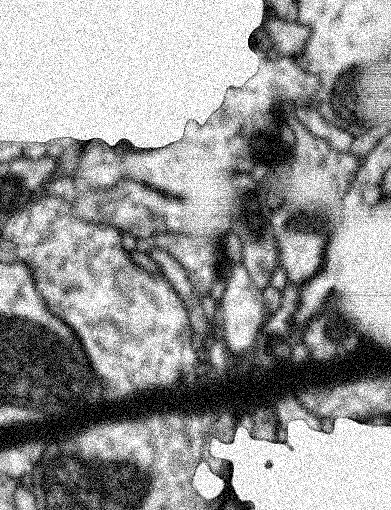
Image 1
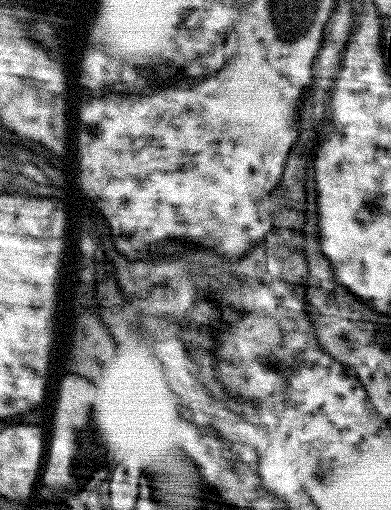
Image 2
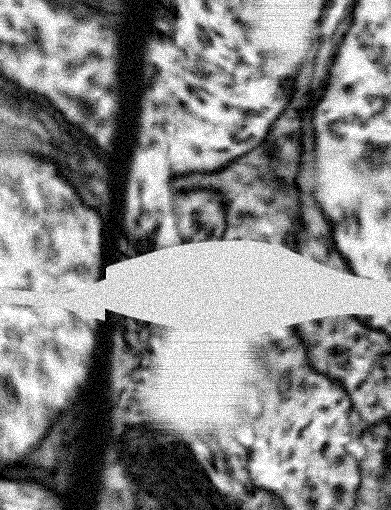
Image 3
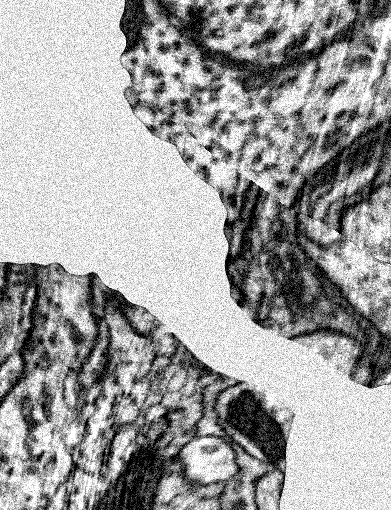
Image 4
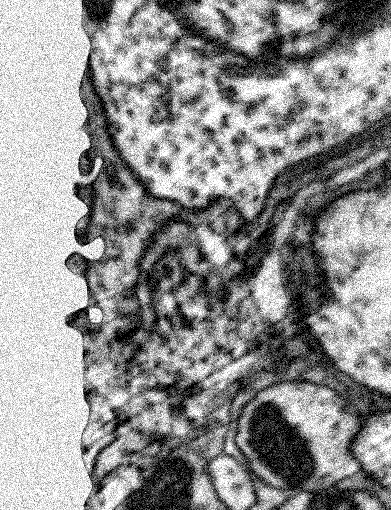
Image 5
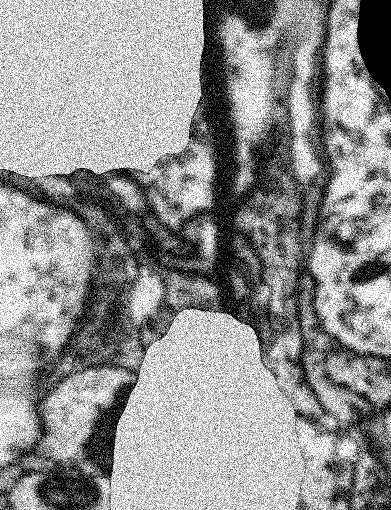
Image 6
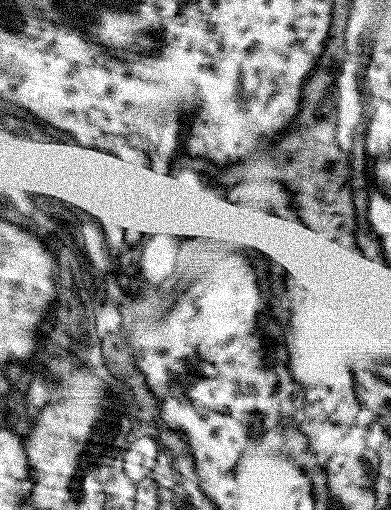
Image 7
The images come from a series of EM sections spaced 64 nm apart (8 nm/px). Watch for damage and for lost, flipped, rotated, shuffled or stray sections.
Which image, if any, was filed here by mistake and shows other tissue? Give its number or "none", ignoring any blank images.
1

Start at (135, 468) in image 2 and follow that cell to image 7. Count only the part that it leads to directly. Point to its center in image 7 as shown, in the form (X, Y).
(140, 461)

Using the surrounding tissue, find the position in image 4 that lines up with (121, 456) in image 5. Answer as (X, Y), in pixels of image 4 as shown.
(70, 497)

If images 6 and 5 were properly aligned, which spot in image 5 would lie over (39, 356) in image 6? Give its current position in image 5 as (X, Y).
(364, 369)

